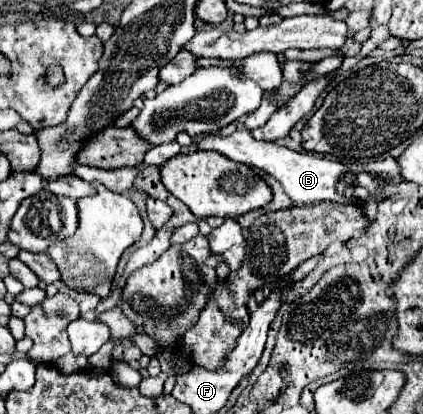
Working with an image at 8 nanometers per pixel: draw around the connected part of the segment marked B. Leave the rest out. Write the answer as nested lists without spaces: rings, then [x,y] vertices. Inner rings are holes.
[[[247,129],[243,131],[235,131],[229,137],[217,137],[217,135],[207,135],[201,143],[199,149],[207,149],[207,151],[217,151],[225,157],[229,157],[231,161],[243,163],[243,165],[251,165],[257,171],[265,171],[267,175],[271,175],[275,181],[281,183],[285,195],[293,201],[293,205],[307,205],[307,203],[317,203],[317,201],[333,201],[333,203],[355,203],[361,205],[361,199],[353,195],[353,185],[355,185],[355,177],[361,171],[367,171],[371,175],[381,177],[381,187],[379,187],[379,195],[387,197],[389,193],[393,193],[393,187],[401,183],[399,177],[399,167],[395,159],[381,159],[379,167],[375,167],[375,163],[367,163],[367,165],[359,165],[359,163],[339,163],[339,161],[331,161],[327,157],[321,155],[313,155],[313,153],[297,153],[293,149],[287,149],[283,145],[277,143],[269,143],[269,141],[257,141],[251,137],[251,133]]]

